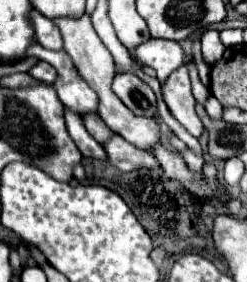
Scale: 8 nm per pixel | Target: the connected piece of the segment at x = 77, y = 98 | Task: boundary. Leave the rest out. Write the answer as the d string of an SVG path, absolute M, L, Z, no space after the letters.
M33 44L33 50L29 50L29 56L37 56L49 62L57 70L59 78L55 82L55 90L61 102L71 112L75 112L81 118L87 114L97 114L97 106L99 106L97 94L79 76L71 58L65 52L51 52L51 50L45 50L41 44Z

